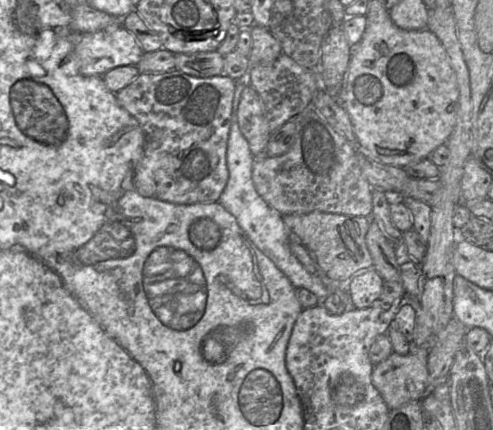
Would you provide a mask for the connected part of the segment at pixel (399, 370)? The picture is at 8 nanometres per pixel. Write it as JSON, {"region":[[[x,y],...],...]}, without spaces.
{"region":[[[412,343],[412,348],[408,354],[401,355],[392,352],[385,360],[374,365],[371,374],[372,384],[390,410],[399,408],[411,401],[420,402],[431,390],[427,368],[428,351],[428,346],[417,346]]]}

